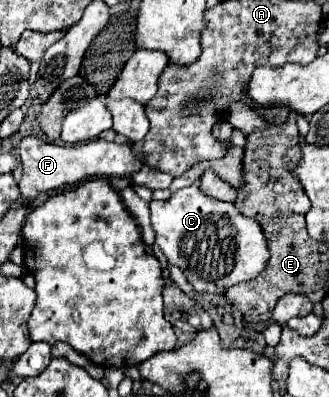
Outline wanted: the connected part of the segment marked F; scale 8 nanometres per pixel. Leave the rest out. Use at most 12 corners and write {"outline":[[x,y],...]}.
{"outline":[[22,138],[22,202],[88,178],[130,176],[132,142]]}

